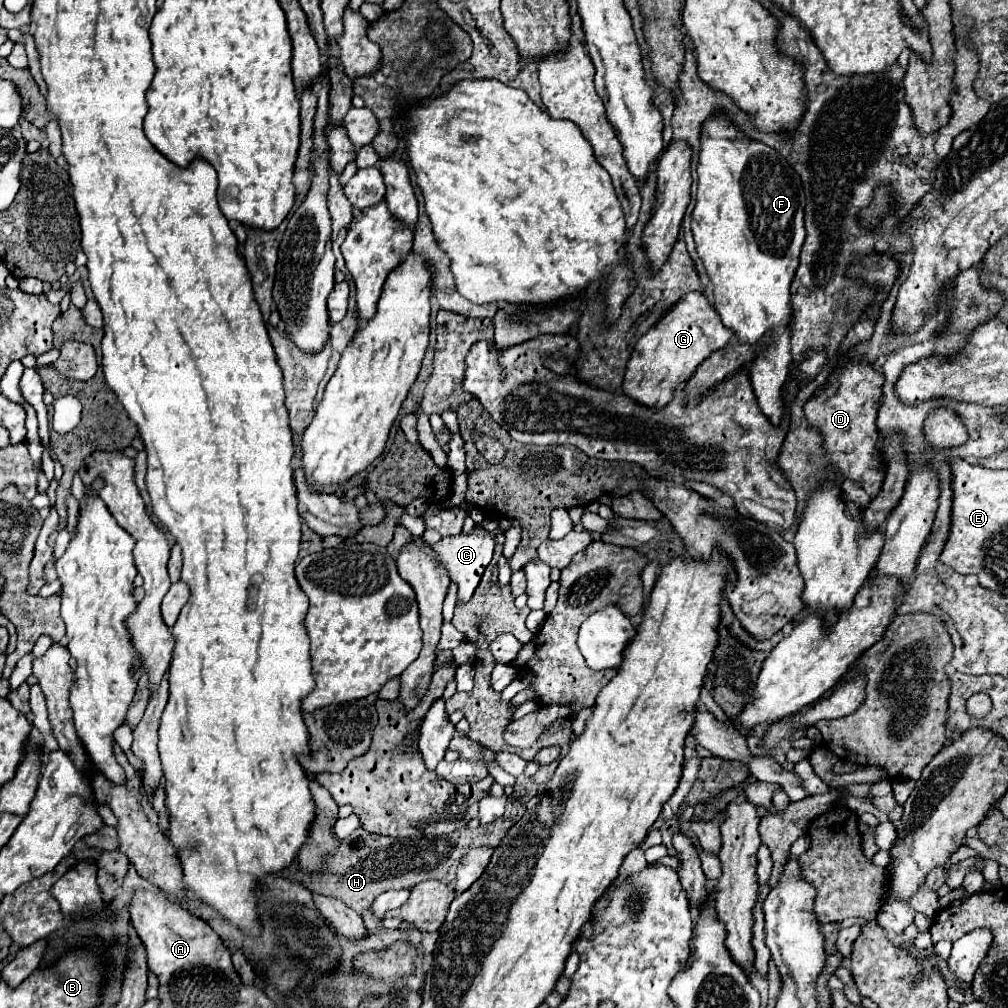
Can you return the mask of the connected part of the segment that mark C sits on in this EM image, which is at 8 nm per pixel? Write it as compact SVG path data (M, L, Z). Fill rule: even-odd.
M471 533L471 535L455 535L455 537L443 537L435 545L431 545L431 551L441 561L441 565L447 569L451 583L457 585L457 601L465 603L473 597L473 591L477 589L481 575L485 567L491 563L493 557L495 539L491 533Z

